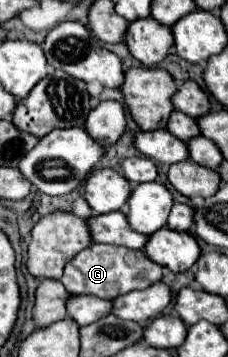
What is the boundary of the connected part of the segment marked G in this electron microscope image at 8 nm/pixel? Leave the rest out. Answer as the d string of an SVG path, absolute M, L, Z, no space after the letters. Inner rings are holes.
M93 243L91 247L83 249L79 255L75 255L69 261L61 281L67 289L73 289L69 290L73 295L97 295L101 299L113 301L117 295L129 293L133 289L149 287L151 283L161 279L161 273L163 273L163 267L153 263L143 251L133 251L127 247L105 245L105 243Z

